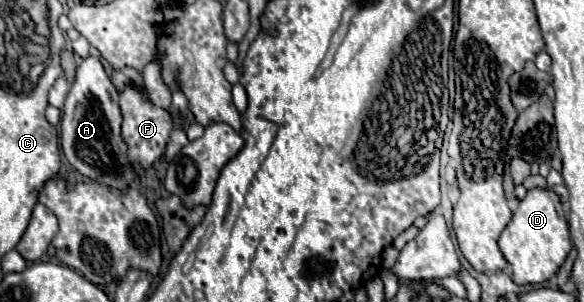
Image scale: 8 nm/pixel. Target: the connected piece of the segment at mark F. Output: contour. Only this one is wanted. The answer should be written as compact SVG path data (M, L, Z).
M131 86L121 92L121 112L123 112L123 134L125 134L127 146L129 146L129 158L133 162L139 162L143 168L151 166L165 152L167 140L169 140L169 130L173 130L171 114L163 108L153 106L151 100L147 98L147 94L137 86Z

